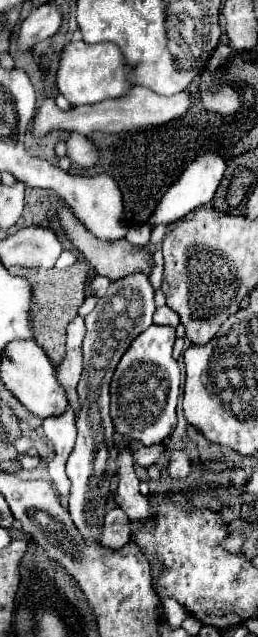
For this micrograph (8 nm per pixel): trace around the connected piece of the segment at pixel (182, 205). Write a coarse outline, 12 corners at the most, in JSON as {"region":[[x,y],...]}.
{"region":[[218,150],[200,152],[154,210],[170,224],[210,202],[226,170]]}

